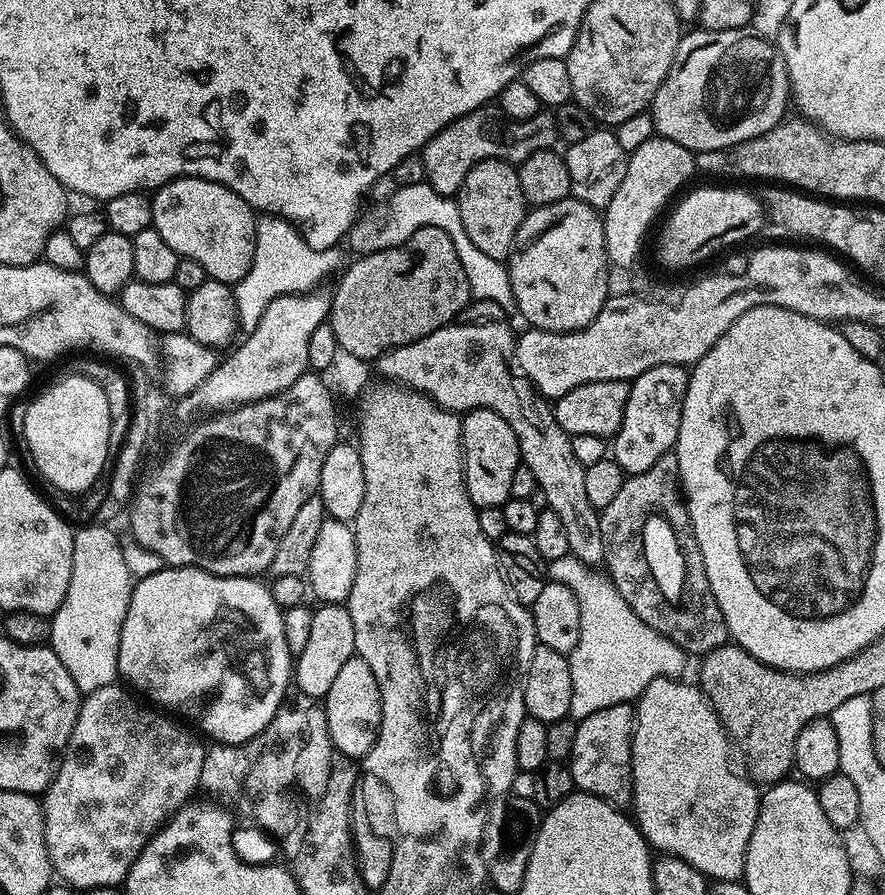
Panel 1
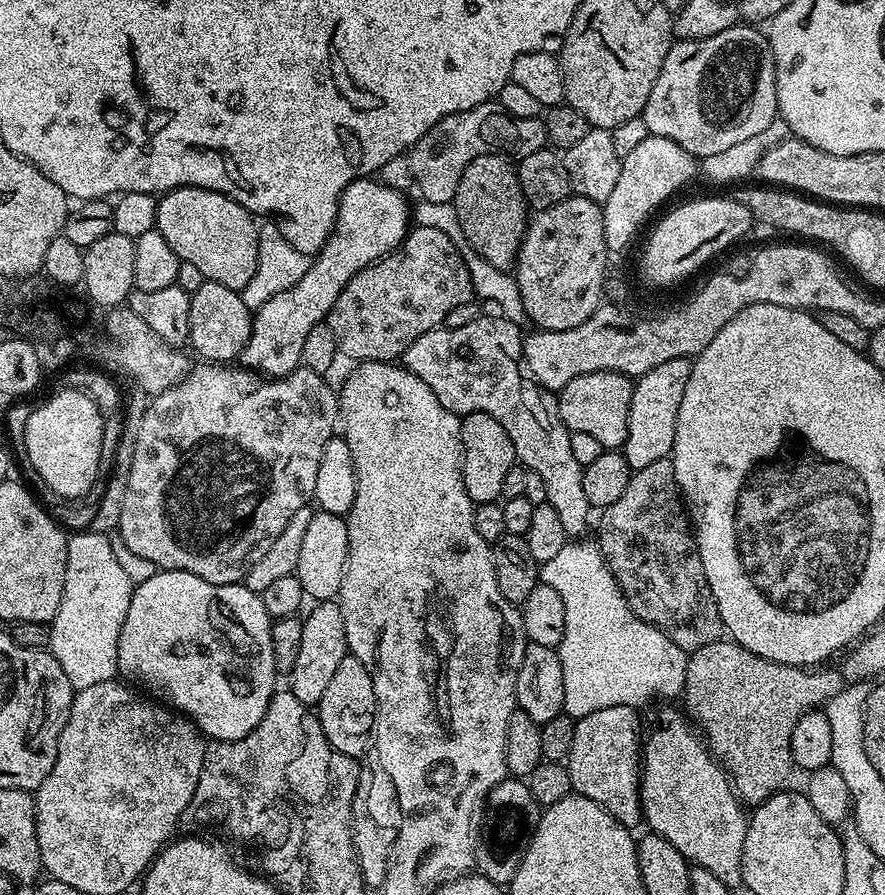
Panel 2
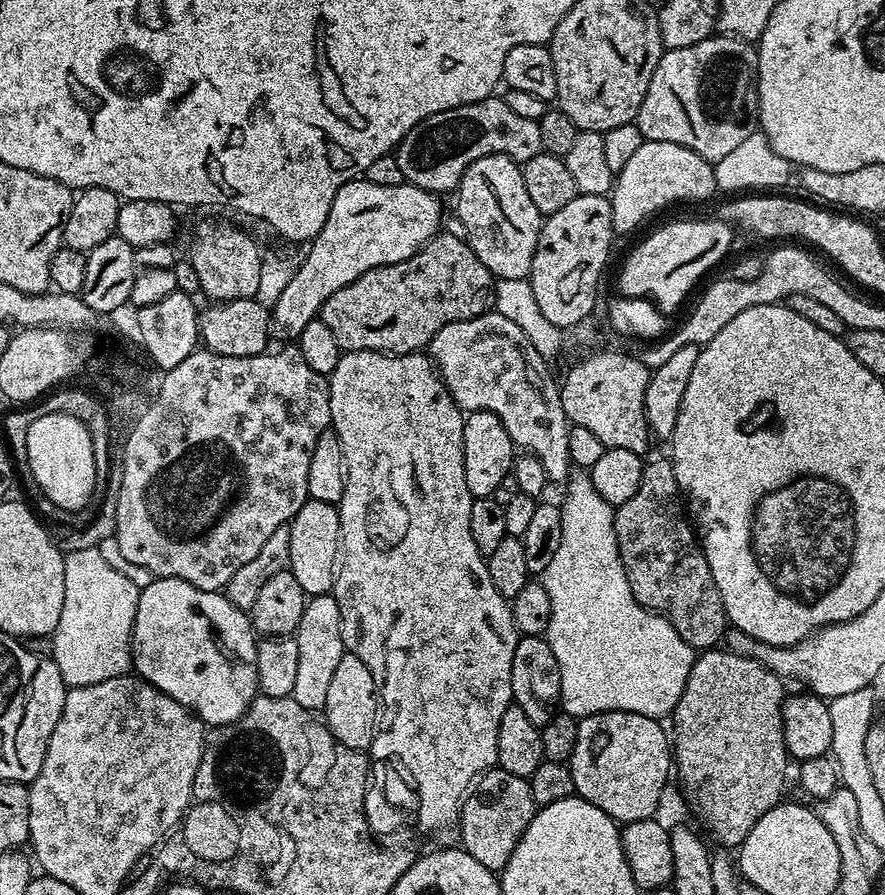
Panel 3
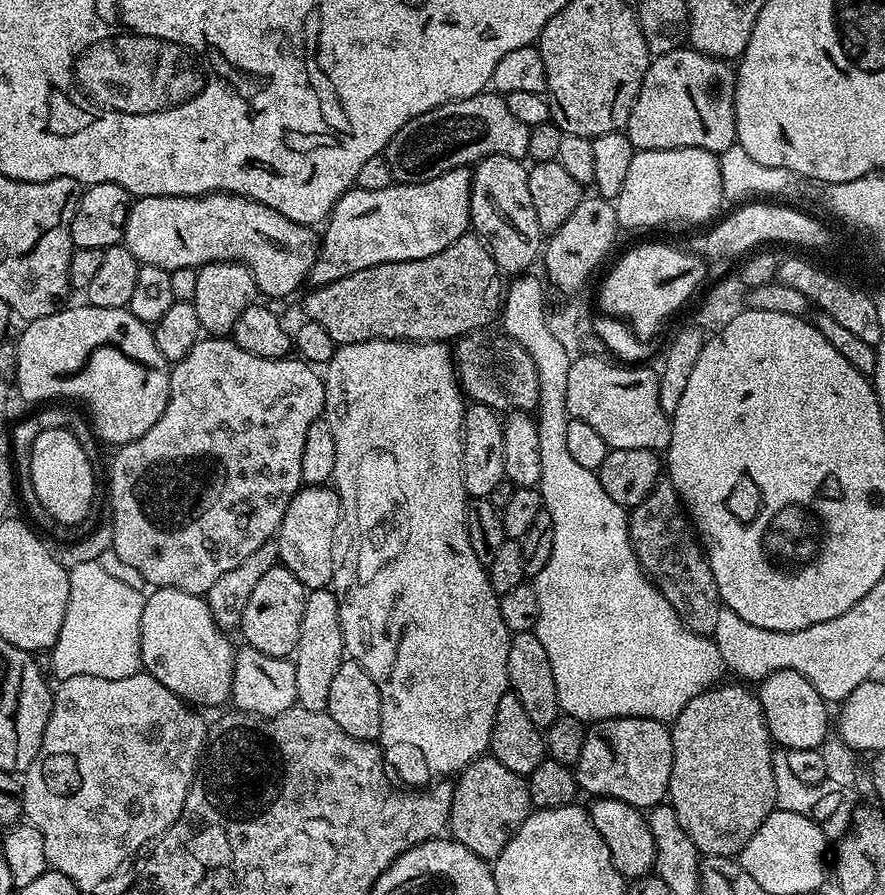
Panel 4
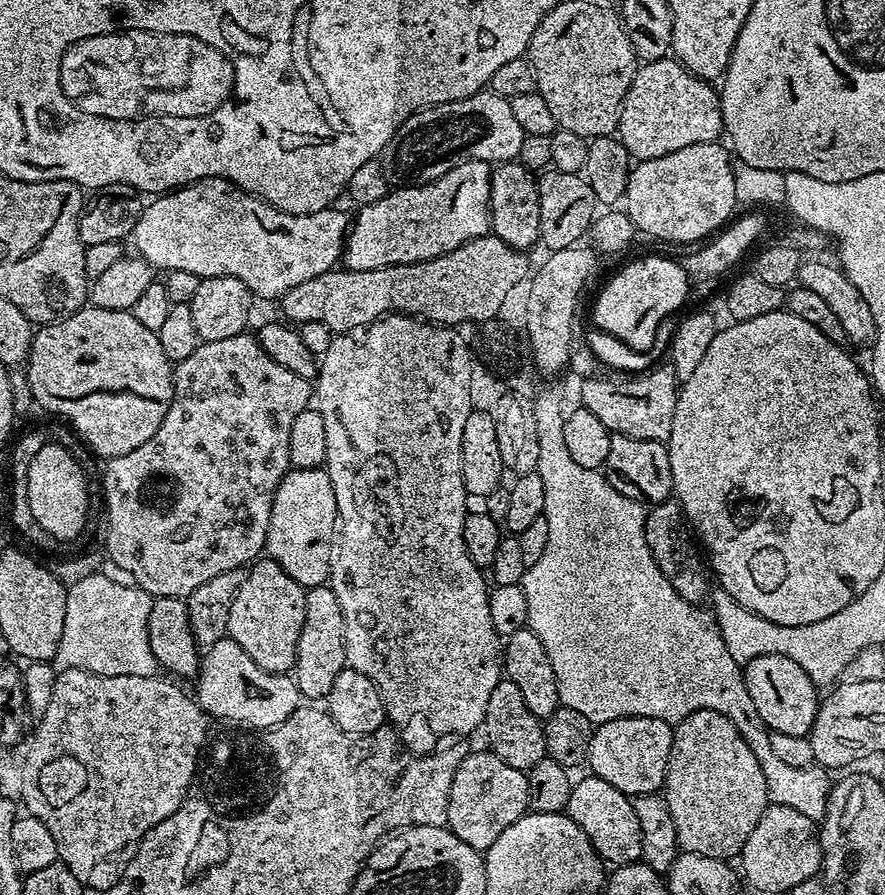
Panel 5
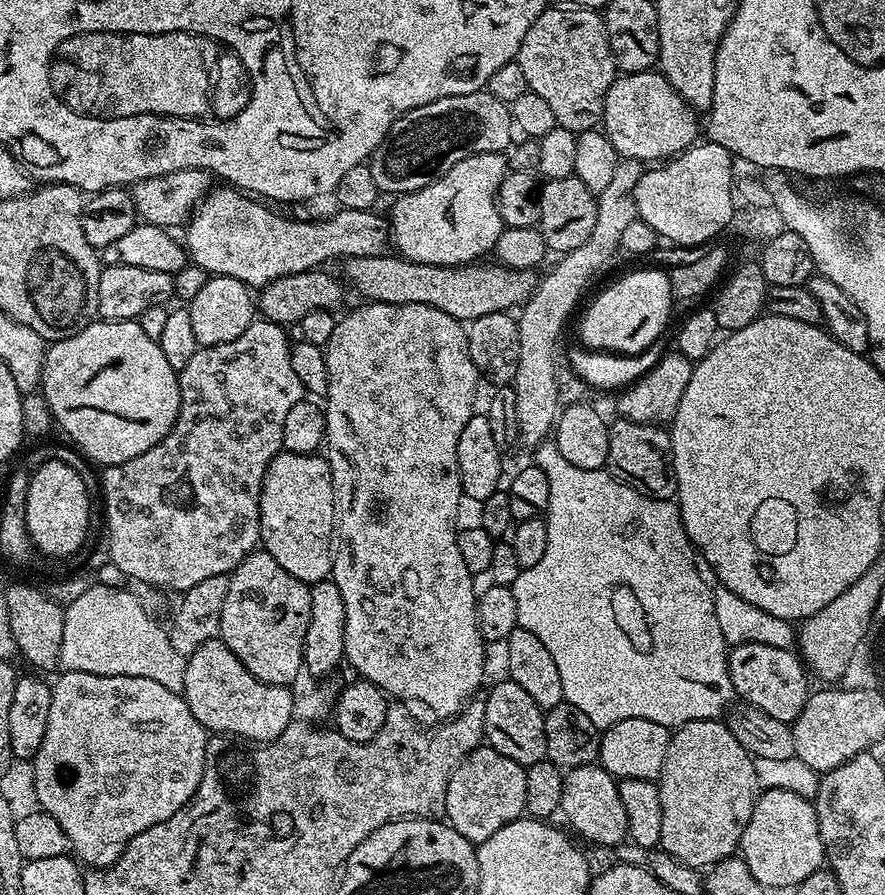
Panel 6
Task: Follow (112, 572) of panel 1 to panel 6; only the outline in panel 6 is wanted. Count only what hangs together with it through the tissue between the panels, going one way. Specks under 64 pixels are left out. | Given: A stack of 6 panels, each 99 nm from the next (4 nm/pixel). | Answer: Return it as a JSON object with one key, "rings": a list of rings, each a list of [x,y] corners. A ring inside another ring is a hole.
{"rings":[[[93,583],[64,608],[60,668],[103,676],[154,678],[166,690],[183,693],[187,656],[174,650],[171,635],[144,609],[144,604],[127,587],[111,588]]]}

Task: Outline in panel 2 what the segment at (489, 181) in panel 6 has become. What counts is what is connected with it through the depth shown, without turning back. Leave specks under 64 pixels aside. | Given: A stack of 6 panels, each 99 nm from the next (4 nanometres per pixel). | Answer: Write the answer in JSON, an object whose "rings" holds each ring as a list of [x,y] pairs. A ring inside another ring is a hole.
{"rings":[[[376,178],[355,180],[342,190],[336,224],[332,227],[332,233],[328,235],[328,240],[322,246],[322,250],[316,253],[309,263],[302,278],[299,278],[292,288],[274,294],[264,305],[255,309],[250,338],[238,357],[243,367],[264,378],[285,376],[301,367],[302,342],[306,342],[306,334],[310,334],[314,326],[325,323],[328,311],[334,306],[334,302],[338,302],[338,294],[342,294],[346,282],[350,282],[350,278],[354,278],[354,274],[361,272],[367,264],[380,260],[403,245],[404,237],[410,231],[410,204],[408,208],[404,199],[406,199],[405,193],[386,187]]]}

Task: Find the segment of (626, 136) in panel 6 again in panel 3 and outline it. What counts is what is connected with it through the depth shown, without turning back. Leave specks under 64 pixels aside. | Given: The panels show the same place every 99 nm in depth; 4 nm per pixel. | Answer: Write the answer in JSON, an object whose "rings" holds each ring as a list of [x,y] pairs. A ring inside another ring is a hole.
{"rings":[[[713,34],[694,46],[682,46],[681,48],[670,48],[665,51],[664,56],[658,62],[654,74],[650,78],[650,86],[646,90],[646,98],[642,98],[642,106],[638,110],[634,123],[642,133],[645,140],[654,142],[674,142],[678,146],[686,146],[694,150],[704,160],[709,162],[718,161],[736,149],[749,136],[748,108],[750,112],[750,97],[754,92],[754,81],[756,78],[756,48],[749,41],[741,40],[739,36],[731,34]]]}

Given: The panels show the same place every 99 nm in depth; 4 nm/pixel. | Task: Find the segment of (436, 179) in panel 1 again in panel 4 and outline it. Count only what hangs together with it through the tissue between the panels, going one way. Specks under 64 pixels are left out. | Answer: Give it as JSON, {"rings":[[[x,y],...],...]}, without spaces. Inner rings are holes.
{"rings":[[[485,90],[478,96],[451,100],[448,104],[440,104],[434,110],[430,110],[421,116],[415,116],[398,134],[394,134],[388,147],[382,155],[390,162],[392,179],[398,184],[421,184],[430,178],[438,178],[446,174],[446,170],[455,168],[468,168],[475,165],[477,160],[485,160],[487,156],[509,156],[515,160],[523,161],[528,154],[530,146],[530,129],[514,114],[510,114],[510,106],[506,106],[504,96],[493,94]]]}

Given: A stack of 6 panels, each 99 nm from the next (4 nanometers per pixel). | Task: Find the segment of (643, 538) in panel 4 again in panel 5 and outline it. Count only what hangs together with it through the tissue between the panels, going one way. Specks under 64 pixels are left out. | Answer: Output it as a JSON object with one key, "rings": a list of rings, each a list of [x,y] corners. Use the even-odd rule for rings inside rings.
{"rings":[[[669,498],[664,503],[655,505],[647,513],[646,531],[648,533],[648,545],[654,554],[654,560],[658,562],[662,574],[666,574],[670,586],[674,586],[674,590],[678,590],[678,594],[682,598],[693,602],[703,601],[703,596],[705,599],[710,592],[710,568],[698,547],[697,541],[693,539],[686,527],[686,520],[682,515],[679,503],[675,499]]]}

